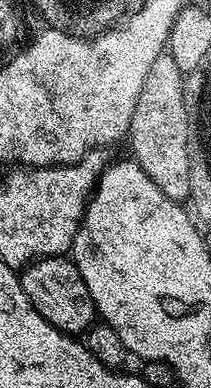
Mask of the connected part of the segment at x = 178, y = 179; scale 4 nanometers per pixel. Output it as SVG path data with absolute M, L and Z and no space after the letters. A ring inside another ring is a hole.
M164 51L157 59L153 59L153 67L149 67L149 75L145 75L145 83L141 83L141 95L137 95L137 107L133 107L129 142L131 141L130 156L143 168L145 175L149 175L149 179L157 183L157 187L161 187L166 197L183 203L188 200L190 189L186 149L187 125L183 113L185 92L180 92L179 74L181 70L177 67L177 63L173 63L173 55L170 51Z

